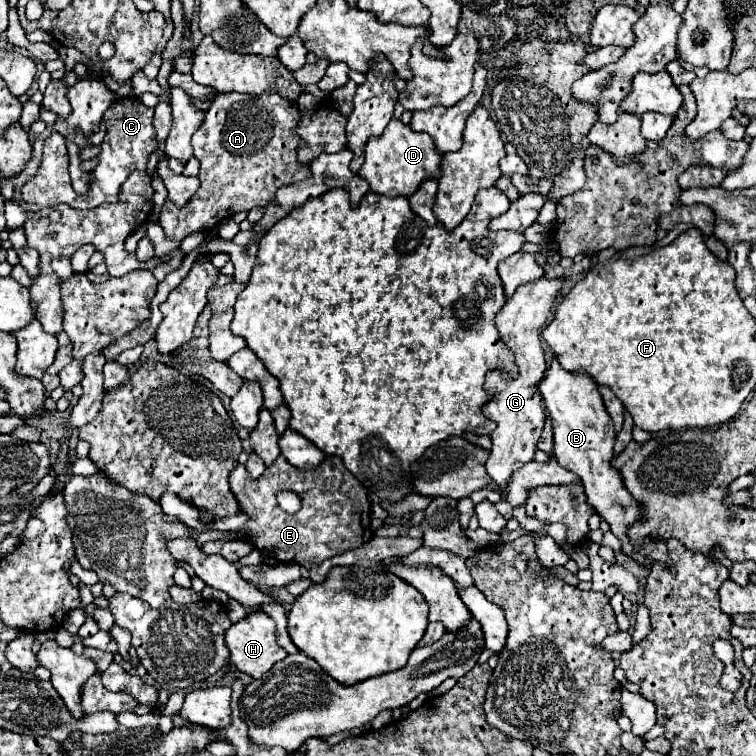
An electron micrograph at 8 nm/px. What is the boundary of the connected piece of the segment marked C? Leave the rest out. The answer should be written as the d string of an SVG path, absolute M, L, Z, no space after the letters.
M123 97L107 113L103 115L103 121L107 125L107 135L101 143L101 151L95 157L97 167L91 171L91 185L89 185L89 201L95 203L95 207L103 203L115 203L119 195L119 187L127 179L127 173L135 169L145 169L147 157L155 151L155 131L153 131L153 109L145 107L139 97Z

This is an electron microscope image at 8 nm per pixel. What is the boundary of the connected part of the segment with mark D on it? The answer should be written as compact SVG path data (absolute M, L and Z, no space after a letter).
M393 119L381 137L371 137L365 145L365 163L359 175L369 183L371 191L387 197L409 197L423 179L439 177L441 155L433 145L433 139L427 133L417 133L401 119Z

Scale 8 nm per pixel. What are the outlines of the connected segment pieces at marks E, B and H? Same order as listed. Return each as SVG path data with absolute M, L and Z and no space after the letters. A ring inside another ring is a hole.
M279 455L275 459L275 465L267 467L265 473L259 477L259 479L251 479L245 465L237 465L233 471L231 471L231 491L235 493L237 501L241 499L241 511L247 511L249 521L247 525L243 527L243 533L249 543L253 543L253 537L255 537L255 547L265 555L265 557L273 557L281 563L299 563L303 567L311 567L311 565L319 565L323 563L325 559L329 557L335 557L335 555L341 555L349 549L357 549L365 543L369 543L373 539L373 529L371 529L371 501L367 499L367 493L365 493L365 503L361 503L361 487L359 487L359 481L351 475L351 471L343 465L343 461L339 461L339 457L327 457L323 461L321 467L317 469L311 469L311 471L299 471L295 469L291 463L287 463L287 459L283 455ZM279 489L291 489L291 491L297 491L301 495L301 509L299 513L288 514L279 508L277 501L275 501L275 493Z
M553 357L549 369L545 371L545 377L539 383L539 393L543 395L547 415L553 423L553 433L555 433L553 453L557 461L565 469L581 477L589 505L593 505L593 509L601 515L601 519L605 519L611 525L613 535L617 535L623 541L623 551L633 559L637 559L639 563L645 563L645 557L649 557L651 561L661 561L667 565L669 557L665 553L667 549L665 541L647 541L647 545L637 553L627 539L627 527L639 519L641 511L635 499L623 487L619 471L611 467L611 457L615 455L613 453L615 431L611 429L611 419L603 407L597 383L587 373L563 369L559 357Z
M263 611L249 613L245 619L233 623L225 631L225 643L227 643L229 651L231 651L229 663L233 663L239 671L251 675L253 679L259 679L277 661L281 661L283 657L287 657L287 651L283 647L279 647L277 641L275 641L275 621L267 613L263 613Z

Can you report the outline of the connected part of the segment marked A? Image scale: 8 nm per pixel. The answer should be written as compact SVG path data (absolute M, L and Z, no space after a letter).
M217 93L205 111L199 131L193 135L193 155L201 163L201 187L183 207L165 199L159 213L165 237L181 241L193 231L209 231L239 211L265 207L279 187L309 179L309 165L297 159L301 141L297 135L299 121L297 105L279 93L263 93L259 97Z

